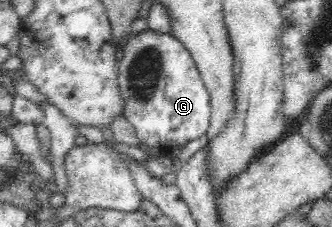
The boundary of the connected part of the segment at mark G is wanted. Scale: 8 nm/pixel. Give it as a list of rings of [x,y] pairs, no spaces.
[[[143,30],[133,34],[121,47],[122,59],[118,62],[119,89],[125,102],[125,117],[136,129],[138,138],[153,148],[185,146],[207,133],[211,119],[210,95],[190,52],[172,34],[158,34],[153,30]]]

